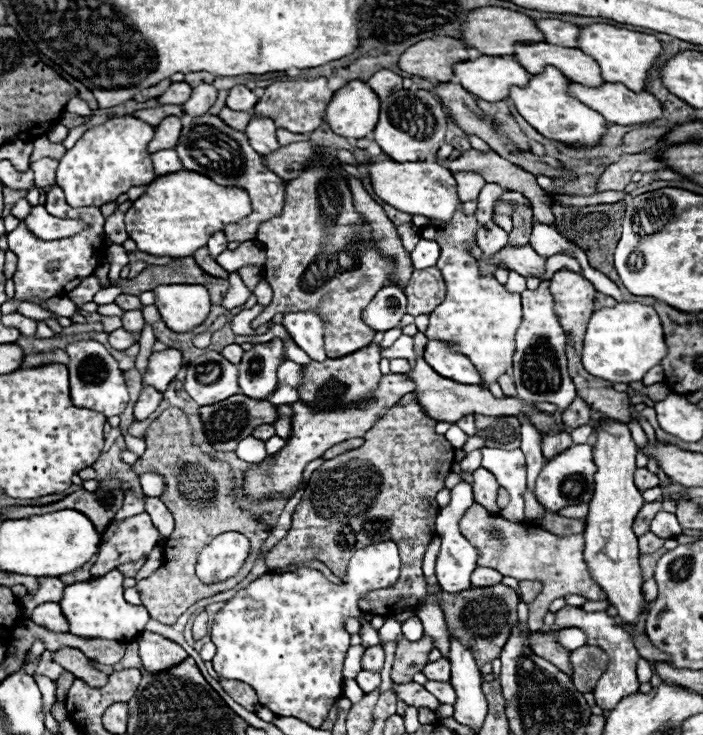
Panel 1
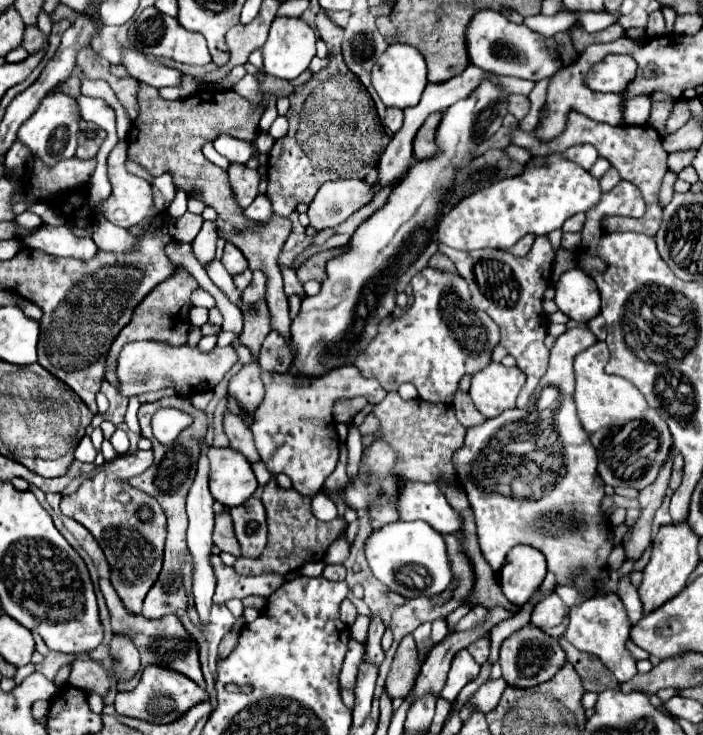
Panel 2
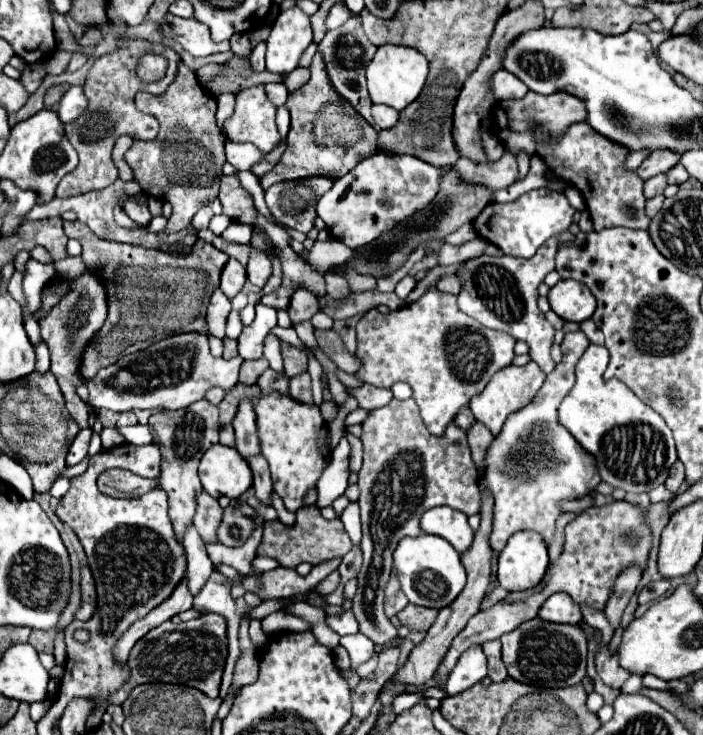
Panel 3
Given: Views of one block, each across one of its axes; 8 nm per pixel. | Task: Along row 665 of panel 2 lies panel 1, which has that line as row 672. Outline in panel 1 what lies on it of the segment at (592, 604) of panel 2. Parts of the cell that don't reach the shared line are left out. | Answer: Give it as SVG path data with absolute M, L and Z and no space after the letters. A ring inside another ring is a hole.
M564 606L556 612L556 624L558 626L572 626L580 628L586 634L588 646L598 646L608 654L608 668L600 676L594 692L594 700L602 710L612 710L624 696L630 696L638 690L638 676L636 676L636 662L638 662L638 650L632 644L632 636L606 612L584 612L580 606Z

